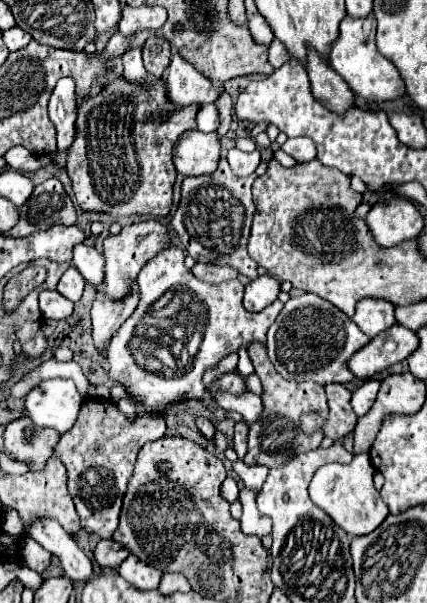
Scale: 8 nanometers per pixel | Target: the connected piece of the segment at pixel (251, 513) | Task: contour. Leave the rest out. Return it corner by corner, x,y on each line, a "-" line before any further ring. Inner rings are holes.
241,487
239,501
243,505
243,517
241,517
241,531
247,535
259,535
261,545
265,549
271,547
271,519
263,513
259,513
257,503
255,503
257,493
253,489

